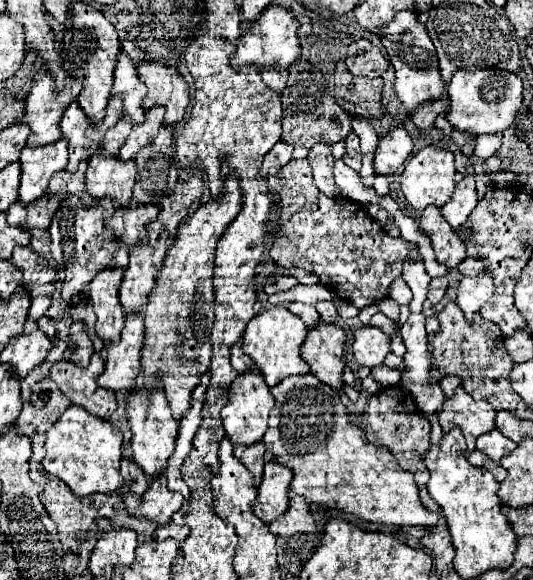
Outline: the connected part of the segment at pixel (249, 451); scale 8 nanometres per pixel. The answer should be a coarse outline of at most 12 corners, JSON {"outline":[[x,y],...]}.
{"outline":[[264,443],[236,445],[234,457],[260,485],[264,467]]}

